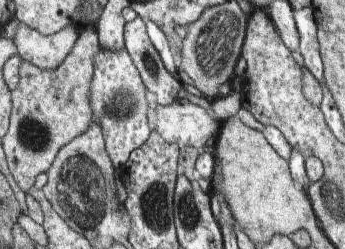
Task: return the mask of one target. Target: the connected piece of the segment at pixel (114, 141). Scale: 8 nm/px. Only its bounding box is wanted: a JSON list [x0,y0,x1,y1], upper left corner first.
[90,47,151,169]

